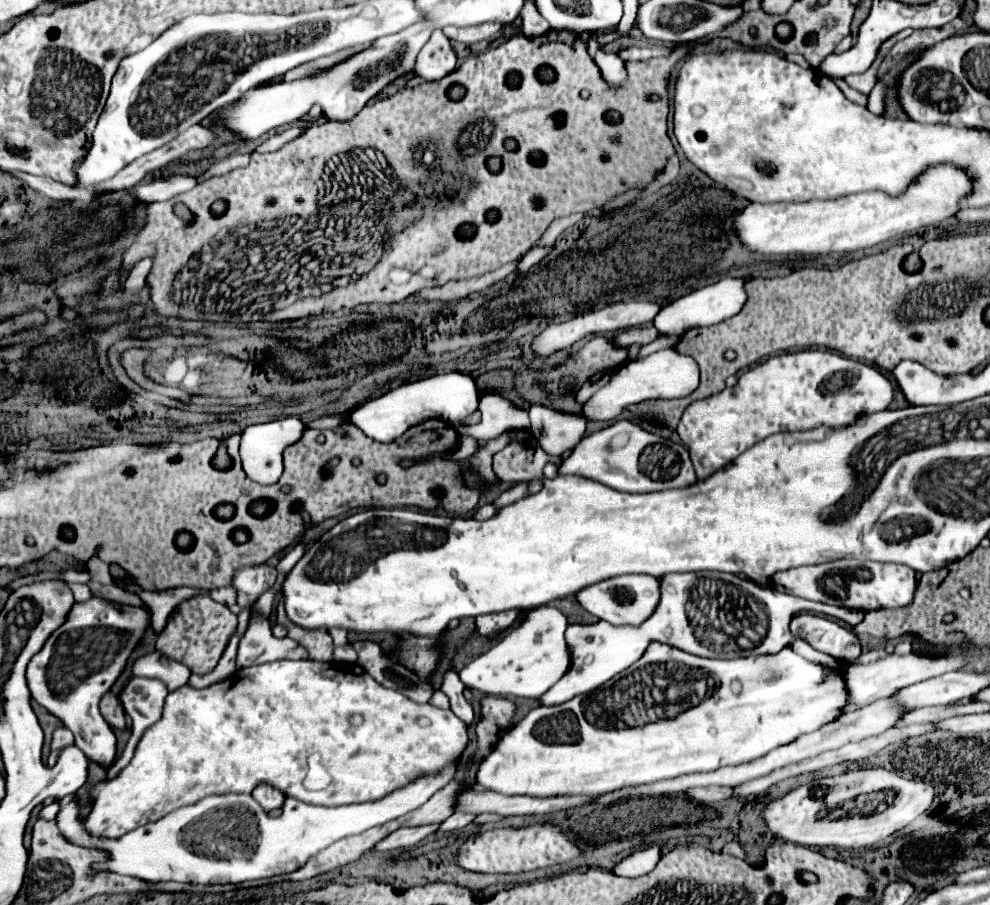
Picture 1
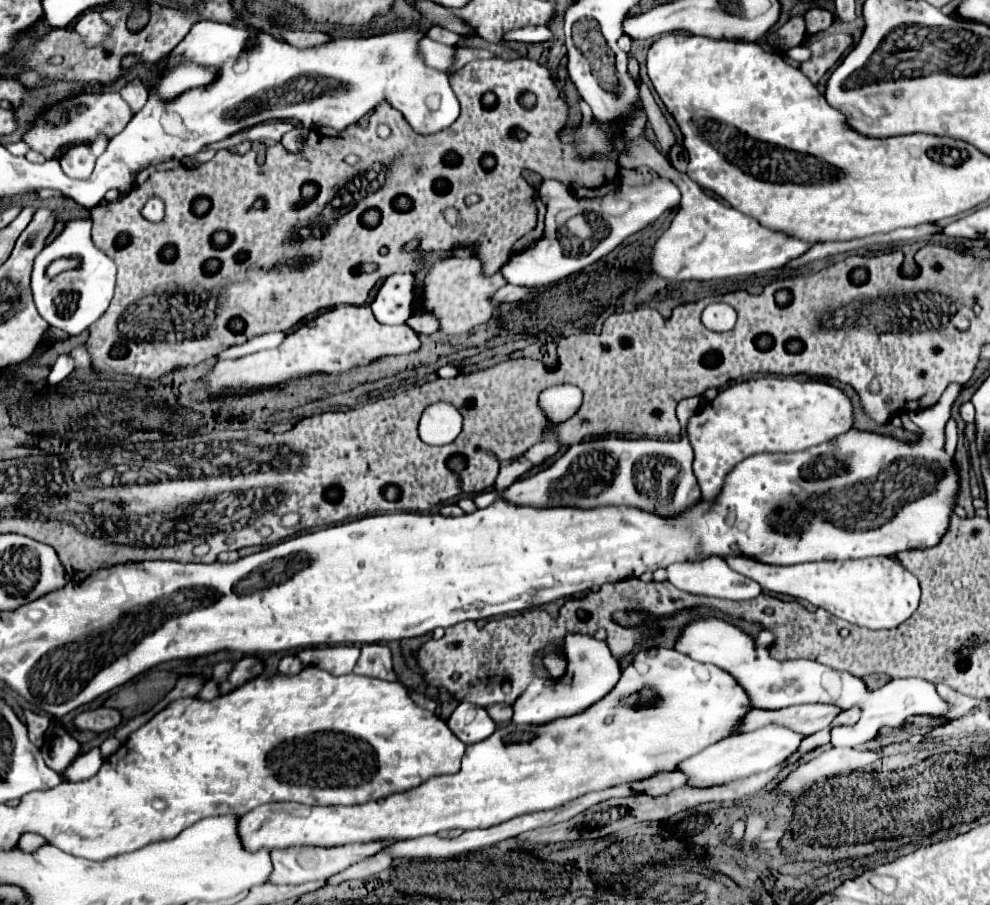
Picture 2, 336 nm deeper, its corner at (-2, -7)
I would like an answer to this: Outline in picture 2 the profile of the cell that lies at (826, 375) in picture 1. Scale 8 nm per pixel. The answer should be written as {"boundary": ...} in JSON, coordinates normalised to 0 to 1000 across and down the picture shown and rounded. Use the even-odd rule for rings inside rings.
{"boundary":[[[768,415],[729,431],[695,466],[701,495],[701,522],[713,555],[721,555],[731,528],[745,510],[768,499],[806,499],[836,488],[861,473],[861,446],[855,435],[826,420]]]}

